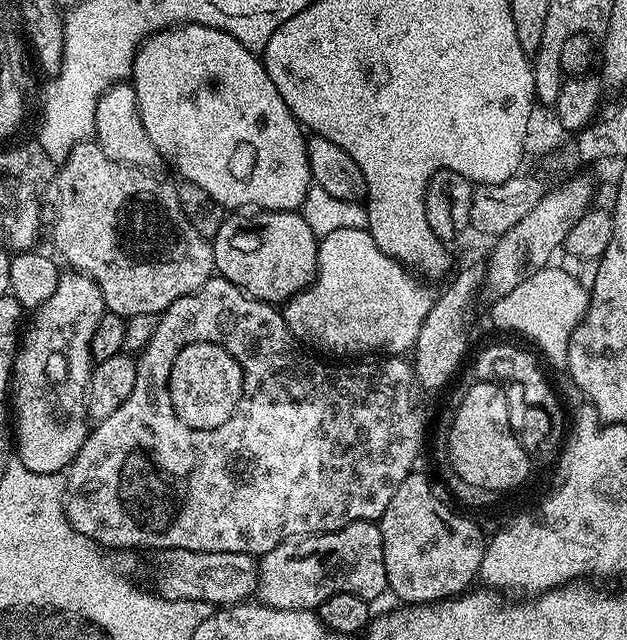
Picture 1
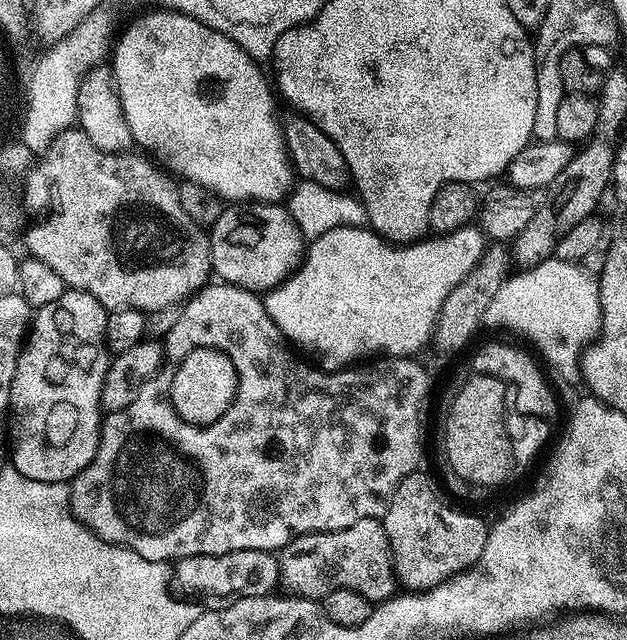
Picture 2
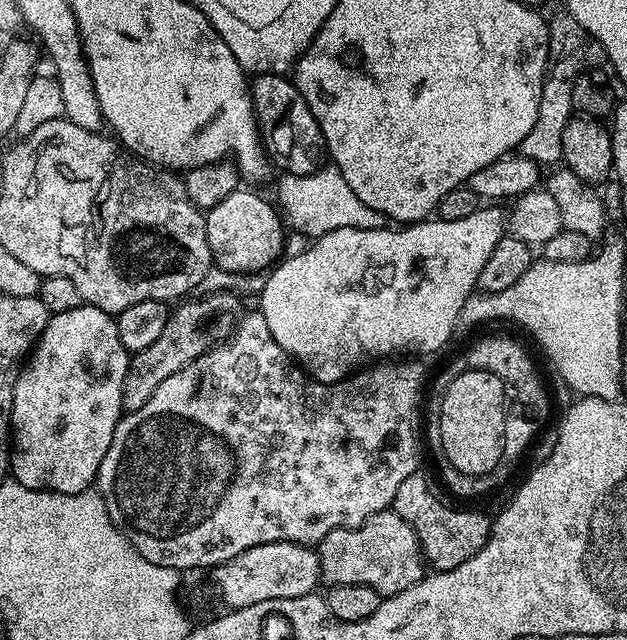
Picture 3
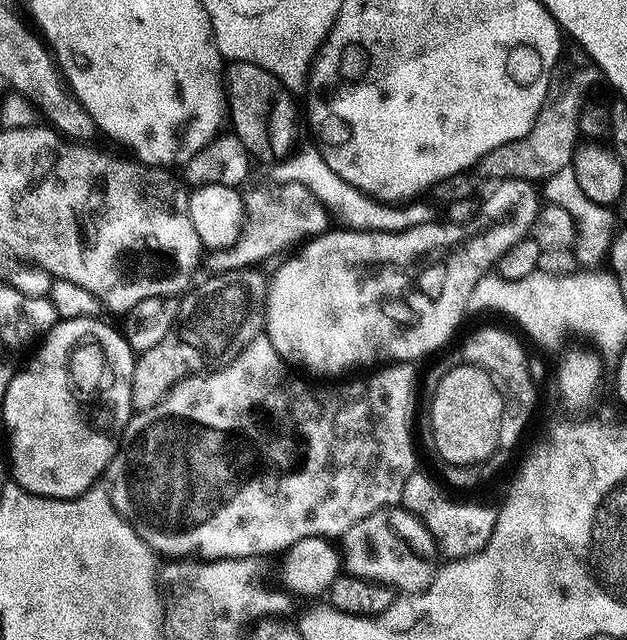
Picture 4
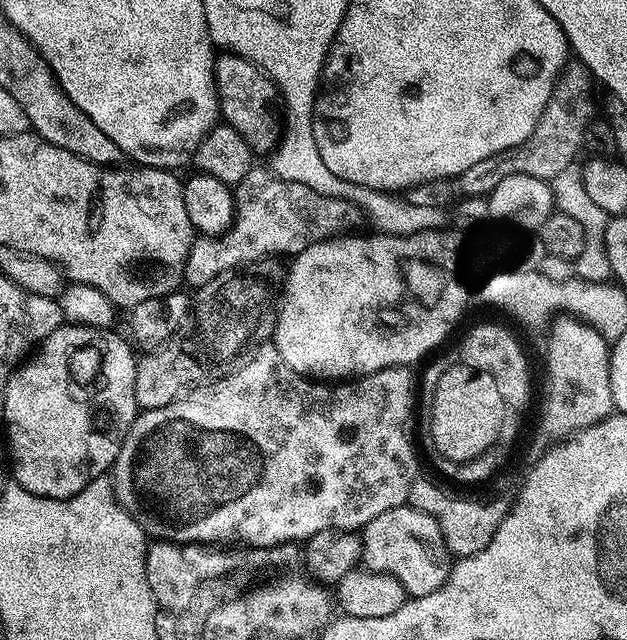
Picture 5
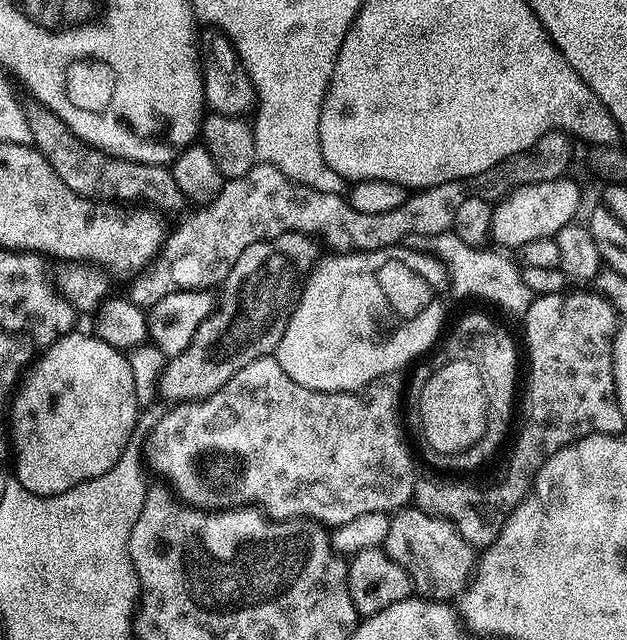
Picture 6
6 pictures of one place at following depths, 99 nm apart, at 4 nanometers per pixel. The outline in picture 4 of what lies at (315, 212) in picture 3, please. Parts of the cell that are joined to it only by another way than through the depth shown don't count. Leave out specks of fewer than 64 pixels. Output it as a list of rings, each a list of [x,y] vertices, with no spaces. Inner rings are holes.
[[[318,150],[296,155],[289,155],[276,162],[280,164],[273,166],[271,179],[277,184],[306,186],[306,190],[310,190],[310,194],[314,194],[314,198],[321,200],[335,219],[337,216],[344,223],[341,225],[345,229],[357,232],[400,232],[408,231],[411,227],[416,227],[419,224],[427,224],[433,219],[431,206],[420,204],[424,202],[405,202],[401,205],[382,204],[373,196],[368,196],[362,190],[350,186],[350,182],[338,178],[338,174],[334,174],[334,170],[330,170],[330,166],[326,166],[326,158]]]

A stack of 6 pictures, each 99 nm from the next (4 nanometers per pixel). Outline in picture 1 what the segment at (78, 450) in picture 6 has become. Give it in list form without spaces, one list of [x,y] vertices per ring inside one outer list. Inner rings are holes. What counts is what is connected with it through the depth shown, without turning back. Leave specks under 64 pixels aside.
[[[79,270],[65,271],[60,277],[54,294],[50,294],[50,298],[46,298],[46,302],[42,302],[42,306],[31,313],[32,325],[29,328],[27,325],[16,360],[12,363],[10,404],[14,409],[15,455],[25,466],[38,474],[63,473],[72,463],[89,434],[86,397],[90,392],[94,367],[92,339],[98,330],[100,319],[105,314],[102,290],[98,290],[91,276]]]

